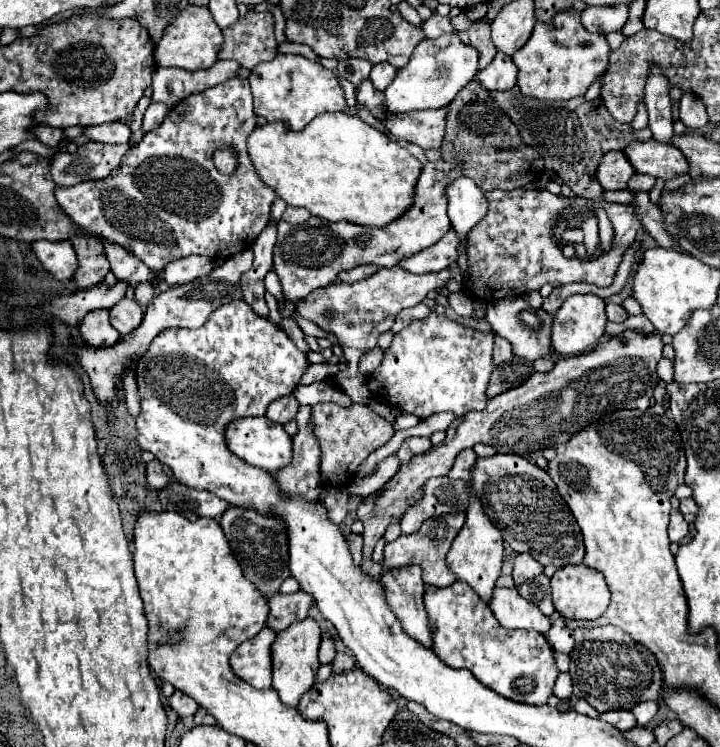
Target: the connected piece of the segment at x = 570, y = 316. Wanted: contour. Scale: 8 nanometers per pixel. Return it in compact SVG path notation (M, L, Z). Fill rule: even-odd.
M570 295L562 307L554 315L552 323L552 347L560 355L580 355L586 353L590 347L596 345L596 341L604 335L606 327L606 313L604 313L604 301L596 295Z

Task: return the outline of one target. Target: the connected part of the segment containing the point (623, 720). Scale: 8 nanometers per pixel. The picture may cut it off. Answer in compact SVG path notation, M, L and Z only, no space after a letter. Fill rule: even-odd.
M620 709L620 711L606 711L606 713L600 715L600 719L602 721L612 721L612 725L616 729L620 729L620 731L636 727L636 719L634 719L632 711L624 711L624 709Z

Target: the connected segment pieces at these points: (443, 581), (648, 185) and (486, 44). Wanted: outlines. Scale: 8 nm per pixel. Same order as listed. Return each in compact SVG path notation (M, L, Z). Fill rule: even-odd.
M464 513L456 515L438 515L434 519L426 519L422 527L412 535L400 535L396 541L386 543L384 547L384 567L404 567L404 565L420 565L424 571L424 583L434 587L448 587L456 581L456 575L446 567L446 553L450 549L450 543L458 535L458 531L464 525Z
M634 173L628 181L628 189L632 191L650 191L654 187L656 179L652 175L642 175L642 173Z
M484 17L484 19L478 19L476 23L472 23L466 31L460 33L460 39L472 47L478 49L480 53L480 69L484 69L496 55L496 47L490 39L490 19Z

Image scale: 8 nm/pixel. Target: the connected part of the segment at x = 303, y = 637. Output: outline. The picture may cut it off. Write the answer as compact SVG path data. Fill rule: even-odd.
M308 617L306 621L298 621L276 635L272 645L272 689L280 695L282 703L290 707L298 707L300 697L314 685L318 663L318 645L320 645L320 627Z

